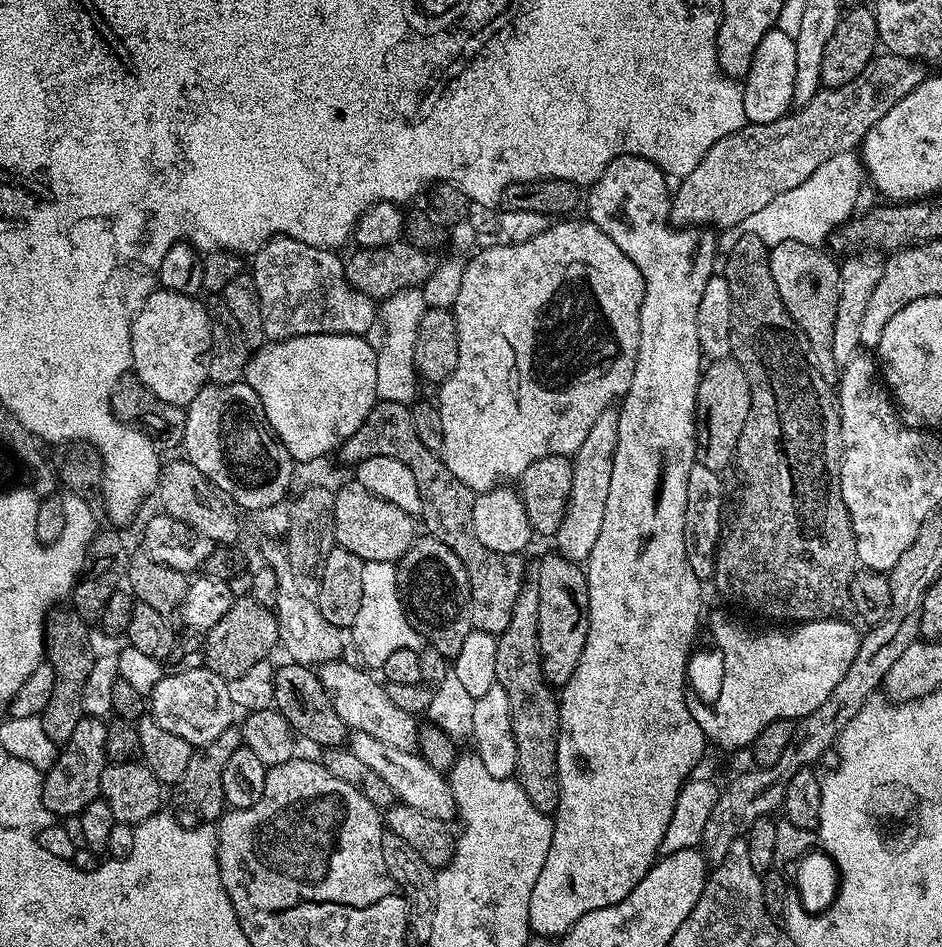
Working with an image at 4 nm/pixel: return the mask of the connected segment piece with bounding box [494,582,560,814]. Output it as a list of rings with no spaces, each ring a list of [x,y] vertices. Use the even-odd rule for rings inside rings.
[[[525,583],[518,602],[510,614],[510,626],[496,636],[498,655],[494,657],[496,682],[506,690],[510,700],[510,718],[514,730],[514,746],[518,752],[515,779],[519,780],[526,798],[538,810],[555,813],[560,797],[558,786],[558,734],[560,733],[560,702],[553,685],[544,678],[540,668],[538,646],[538,586]]]

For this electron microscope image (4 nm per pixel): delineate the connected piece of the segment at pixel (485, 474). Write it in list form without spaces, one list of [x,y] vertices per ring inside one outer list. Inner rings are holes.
[[[564,218],[553,223],[542,234],[538,234],[538,238],[530,238],[530,242],[518,242],[518,246],[481,248],[475,253],[477,256],[464,265],[462,287],[458,290],[454,305],[458,326],[458,366],[454,374],[450,374],[450,378],[446,378],[438,388],[438,407],[442,414],[442,450],[439,456],[449,467],[450,474],[454,474],[454,478],[465,483],[475,494],[489,492],[501,482],[511,481],[508,480],[511,476],[512,479],[520,477],[526,466],[530,466],[530,462],[538,462],[538,458],[575,456],[586,434],[590,434],[590,426],[598,422],[598,414],[623,398],[632,381],[638,358],[644,279],[638,266],[634,266],[634,262],[630,262],[630,258],[626,258],[626,254],[622,254],[622,250],[618,250],[618,246],[614,246],[614,242],[610,242],[610,238],[606,238],[606,234],[602,234],[602,230],[598,230],[598,226],[594,226],[591,220],[572,219],[576,218]]]

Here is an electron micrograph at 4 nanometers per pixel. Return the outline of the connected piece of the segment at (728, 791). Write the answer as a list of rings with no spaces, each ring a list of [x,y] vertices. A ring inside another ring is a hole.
[[[872,626],[867,629],[868,633],[866,631],[863,633],[858,654],[854,654],[854,662],[850,662],[850,670],[846,670],[842,682],[838,682],[838,686],[830,690],[830,698],[826,698],[826,702],[822,702],[818,710],[814,710],[796,724],[794,738],[790,746],[786,746],[786,754],[782,754],[782,758],[778,758],[774,766],[744,772],[721,789],[718,802],[714,804],[713,813],[706,822],[700,843],[709,865],[715,866],[724,861],[730,846],[736,839],[745,835],[758,818],[769,816],[775,813],[775,809],[777,811],[781,807],[788,779],[798,770],[813,767],[816,764],[815,760],[827,748],[829,751],[835,745],[846,722],[850,722],[850,718],[854,718],[854,714],[858,714],[858,710],[862,710],[862,706],[877,695],[890,666],[898,662],[901,649],[899,645],[891,646],[896,640],[895,634],[888,632],[884,635],[882,629],[880,626]]]

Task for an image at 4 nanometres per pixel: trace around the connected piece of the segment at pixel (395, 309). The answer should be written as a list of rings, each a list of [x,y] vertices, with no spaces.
[[[419,287],[402,289],[379,301],[374,326],[370,326],[366,339],[370,342],[374,358],[378,362],[376,395],[380,400],[411,405],[417,399],[418,377],[414,366],[414,338],[418,338],[418,322],[422,322],[425,307],[424,294]]]

